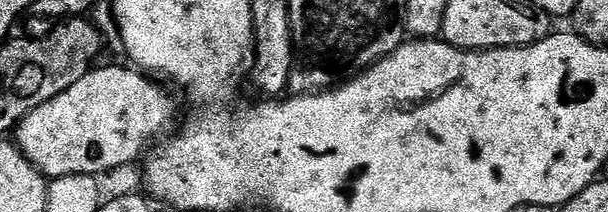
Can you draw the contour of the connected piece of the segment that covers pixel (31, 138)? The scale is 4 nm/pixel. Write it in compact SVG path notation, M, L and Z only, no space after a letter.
M95 66L84 77L80 77L76 85L52 97L52 101L44 101L44 105L32 109L32 113L25 115L16 128L18 150L47 180L53 181L69 175L95 176L105 170L116 169L117 166L137 164L147 154L148 148L157 144L171 130L170 105L153 78L129 66L102 66Z

